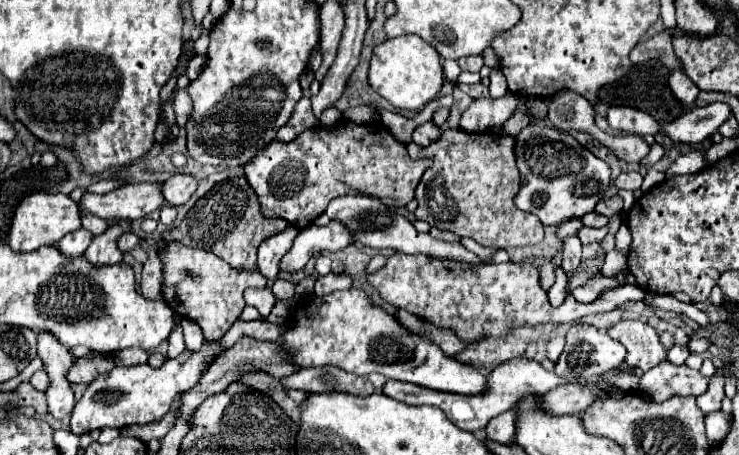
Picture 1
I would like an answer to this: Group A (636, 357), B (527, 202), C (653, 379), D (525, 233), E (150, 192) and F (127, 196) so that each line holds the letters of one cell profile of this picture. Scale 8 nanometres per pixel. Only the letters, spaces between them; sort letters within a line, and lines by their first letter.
A
B
C
D
E F

